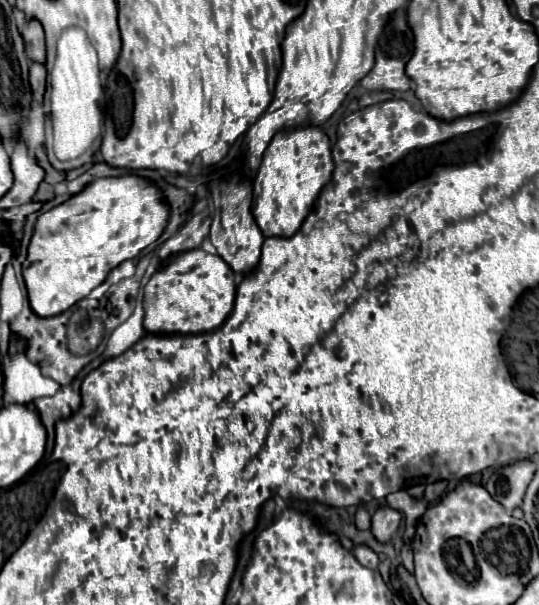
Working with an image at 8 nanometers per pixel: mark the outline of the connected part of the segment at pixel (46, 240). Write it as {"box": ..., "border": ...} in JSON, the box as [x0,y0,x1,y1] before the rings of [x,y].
{"box":[22,174,170,316],"border":[[[136,174],[98,178],[60,206],[54,206],[52,210],[40,214],[28,246],[28,258],[22,264],[22,274],[28,288],[28,302],[32,310],[38,316],[56,316],[66,312],[78,300],[86,298],[96,286],[100,286],[112,268],[116,268],[124,260],[136,258],[146,246],[154,244],[164,232],[168,216],[170,206],[164,200],[160,188]]]}

